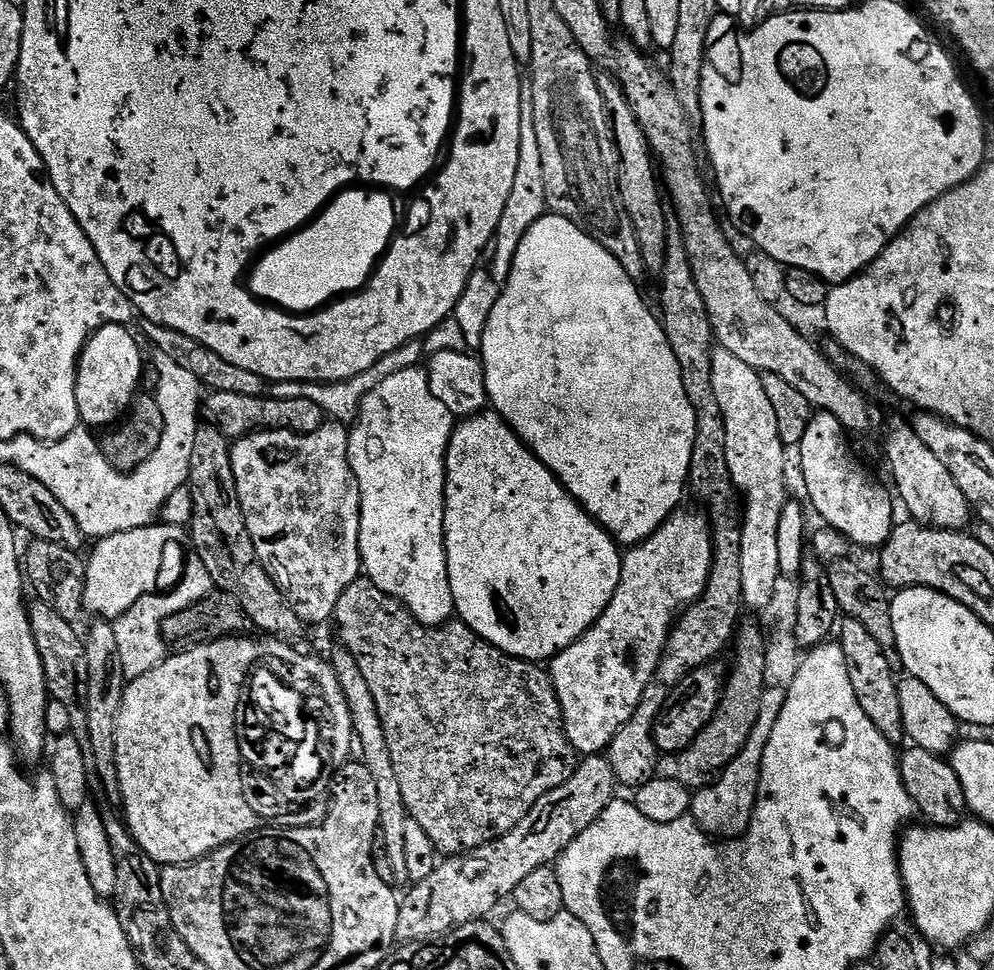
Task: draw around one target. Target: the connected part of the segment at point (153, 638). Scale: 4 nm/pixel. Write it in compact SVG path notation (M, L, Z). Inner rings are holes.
M195 554L187 557L185 567L188 569L188 577L179 577L179 583L172 591L157 590L151 596L138 598L138 602L134 602L134 606L130 606L130 610L126 610L126 614L122 614L112 624L114 639L118 642L118 654L122 658L125 681L142 678L142 674L150 674L150 670L154 670L154 666L158 666L169 655L162 638L162 622L166 622L170 614L178 614L182 602L201 600L214 590L206 566L202 566Z

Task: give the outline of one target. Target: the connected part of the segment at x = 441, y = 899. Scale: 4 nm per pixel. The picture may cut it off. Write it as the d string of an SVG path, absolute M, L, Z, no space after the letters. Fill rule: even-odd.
M607 755L583 757L574 774L538 802L510 830L494 843L484 844L458 856L443 859L430 877L417 881L412 890L401 899L398 927L395 930L399 943L419 943L443 936L459 925L487 917L502 900L515 893L519 883L534 870L551 865L561 853L617 799L616 775Z

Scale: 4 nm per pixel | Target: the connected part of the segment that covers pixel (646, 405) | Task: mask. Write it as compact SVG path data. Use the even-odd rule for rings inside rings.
M545 214L540 220L530 226L525 237L522 238L521 245L518 246L517 253L514 254L513 266L510 270L509 278L501 287L498 302L494 302L494 311L490 313L490 322L486 322L486 334L482 338L482 346L478 350L479 359L484 366L486 390L488 391L491 407L512 427L513 432L528 445L528 449L559 478L560 485L588 511L588 515L620 546L640 544L643 540L650 538L668 521L669 516L681 507L680 499L684 496L684 487L687 489L690 484L688 471L690 470L692 451L694 450L694 438L696 437L696 411L694 410L694 406L690 406L690 398L686 398L686 386L682 386L682 370L678 370L678 358L674 358L674 350L670 350L670 342L666 342L666 334L664 333L661 317L657 315L653 309L653 313L648 309L647 302L640 297L640 292L636 288L639 288L637 281L631 280L626 274L626 270L622 270L622 266L616 261L614 254L610 254L598 242L594 242L594 238L590 238L588 232L583 232L574 222L570 222L564 216Z

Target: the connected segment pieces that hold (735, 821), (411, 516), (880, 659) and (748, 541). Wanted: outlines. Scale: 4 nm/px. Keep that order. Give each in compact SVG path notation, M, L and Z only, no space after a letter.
M765 687L762 694L762 710L746 746L742 746L740 753L729 762L726 770L713 784L707 784L693 795L690 815L697 826L709 836L727 842L743 837L752 825L756 801L762 795L766 742L770 742L770 730L774 730L774 722L778 722L778 714L782 714L785 695L785 689Z
M417 366L410 370L398 370L398 374L390 374L382 386L370 390L366 398L360 402L360 411L356 414L354 431L348 437L348 461L352 467L352 475L356 477L360 487L360 562L362 572L367 579L378 586L386 594L390 594L406 610L410 610L412 617L420 624L428 628L439 628L441 624L449 623L453 619L456 603L454 594L450 590L450 578L448 577L448 559L446 558L446 546L444 545L444 487L446 486L446 458L448 457L448 443L452 441L452 429L454 417L434 394L430 394L430 382L428 373L423 367Z
M845 619L839 625L838 643L842 654L846 654L846 670L850 674L850 686L854 686L854 694L857 696L862 710L866 710L866 718L870 718L870 722L874 722L874 726L878 726L882 738L889 740L893 746L900 746L900 743L905 743L902 706L898 706L898 676L892 673L895 672L894 666L886 658L882 646L878 646L878 641L866 631L866 626L862 626L862 622L850 619Z
M716 346L712 350L712 381L714 382L714 398L718 398L718 410L722 410L722 418L726 426L726 462L730 466L730 474L732 475L732 483L744 495L744 504L742 500L742 527L740 529L740 561L742 562L742 594L744 595L745 605L752 608L768 608L772 604L772 599L776 596L776 587L782 582L782 575L778 562L778 524L782 519L783 508L790 500L788 494L788 480L784 477L784 452L786 445L782 442L782 438L778 434L778 418L774 415L774 409L769 401L766 390L762 386L762 375L756 369L746 366L746 362L742 362L742 358L737 358L735 354L730 354L730 350Z

